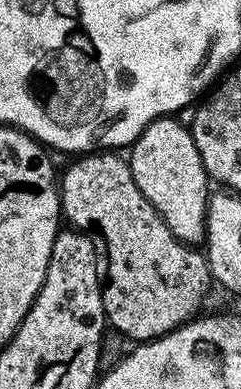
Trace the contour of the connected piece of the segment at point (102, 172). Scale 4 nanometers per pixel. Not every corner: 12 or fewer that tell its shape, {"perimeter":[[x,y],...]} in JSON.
{"perimeter":[[123,154],[58,179],[93,231],[107,326],[142,344],[197,318],[212,283]]}

